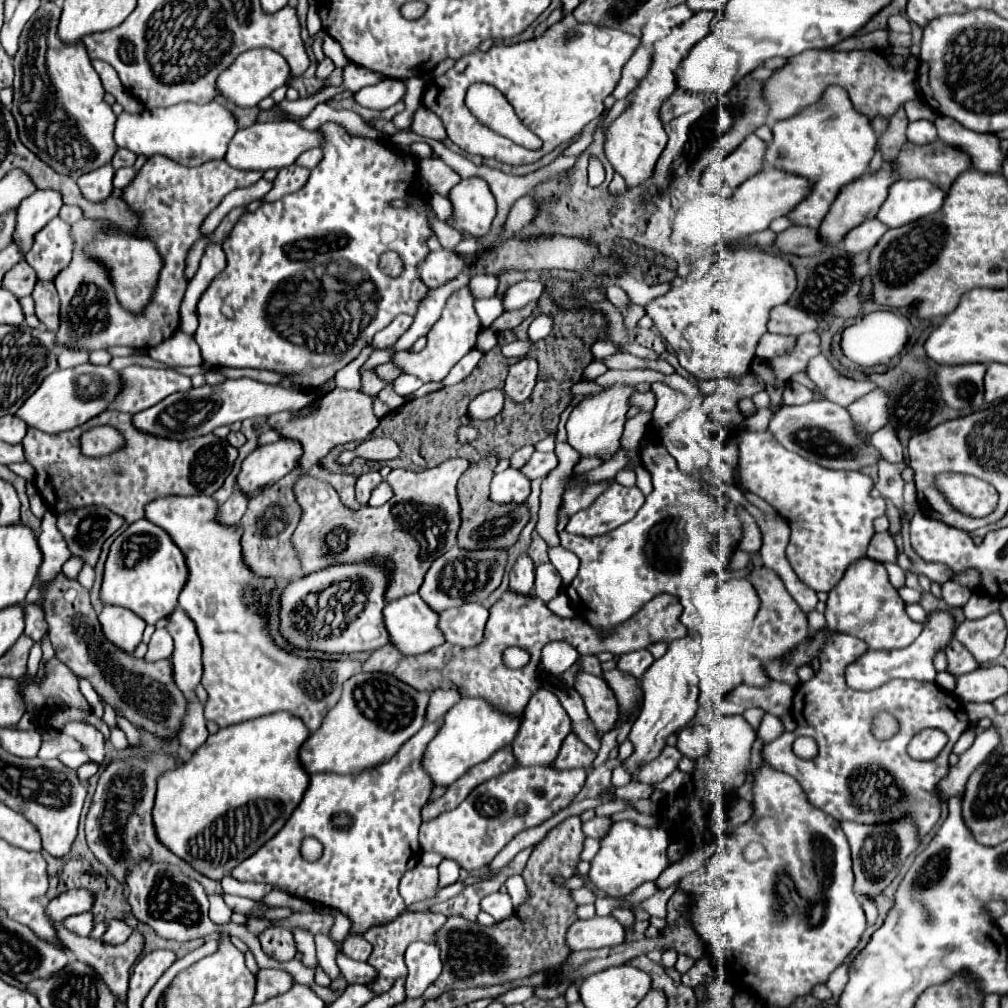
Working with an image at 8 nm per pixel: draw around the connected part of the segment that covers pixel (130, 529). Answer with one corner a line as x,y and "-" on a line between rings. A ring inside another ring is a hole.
141,518
127,526
111,544
109,558
105,562
105,576
101,584
99,598
109,606
123,606
147,624
155,624
161,618
167,618
175,606
177,596
187,582
187,564
181,550
169,538
169,534

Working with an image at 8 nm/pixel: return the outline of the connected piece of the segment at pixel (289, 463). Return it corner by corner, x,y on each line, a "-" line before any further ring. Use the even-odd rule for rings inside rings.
285,438
275,444
255,448
241,462
241,472
237,474
237,488
243,494
253,496
267,486
273,486
279,478
295,468
295,460
299,460
299,454
299,442

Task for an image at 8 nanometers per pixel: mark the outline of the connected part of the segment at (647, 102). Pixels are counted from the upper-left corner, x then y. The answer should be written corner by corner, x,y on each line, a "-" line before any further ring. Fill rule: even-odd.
721,12
693,14
683,24
675,26
669,36
665,36
663,40
657,40
653,44
653,60
651,60
649,72
641,78
637,88
633,88
629,92
627,110
621,112
621,116
617,116
605,130
605,156
611,162
611,166
625,178
625,182
629,186
635,186
635,184
643,182
643,178
651,176
651,170
667,144
667,134
665,134
663,122
661,122
661,106
679,86
677,70
679,70
683,58
689,54
689,50
701,38
705,38
709,34
709,24
711,24
713,16
717,16
717,14
721,14

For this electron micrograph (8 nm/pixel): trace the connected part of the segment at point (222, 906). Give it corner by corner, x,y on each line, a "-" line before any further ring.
213,894
213,896
209,896
209,902
211,902
211,908
209,908
211,922
215,922
219,926
229,924
229,920
231,920
231,908
227,908
227,904
223,902
223,898
215,898
215,894

